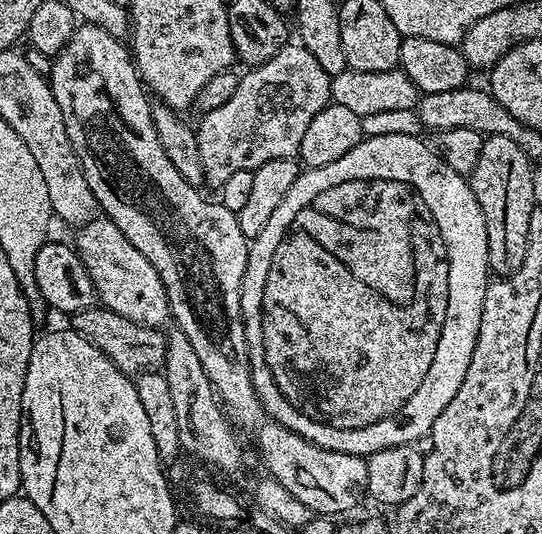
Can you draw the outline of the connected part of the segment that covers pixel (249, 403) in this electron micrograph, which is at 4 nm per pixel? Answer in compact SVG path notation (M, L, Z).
M80 25L75 28L68 44L51 62L50 84L54 98L58 101L59 108L62 109L62 121L66 121L66 133L70 137L70 145L74 145L74 153L86 173L86 181L94 193L99 210L114 225L118 225L118 229L122 229L126 241L130 241L130 245L134 245L134 249L138 249L138 253L142 253L142 257L146 257L146 261L150 261L150 265L154 265L154 269L158 269L158 277L162 277L162 285L166 289L171 318L174 320L174 323L176 319L175 326L179 331L186 333L186 337L190 337L190 345L194 345L194 353L198 353L198 361L202 361L202 369L206 369L206 377L210 377L212 386L215 387L216 394L226 408L227 414L237 424L240 422L246 430L253 431L256 434L256 447L260 450L260 455L264 458L265 465L268 466L267 474L271 478L278 480L282 485L282 489L287 489L289 493L294 493L294 497L298 497L298 501L302 501L302 505L309 507L313 515L344 517L340 515L354 510L360 502L365 502L368 493L368 477L366 475L366 469L368 468L367 458L362 455L351 455L350 453L338 453L330 449L322 449L318 445L306 441L306 437L302 437L298 433L286 429L280 423L275 423L273 419L269 419L265 414L264 407L260 404L260 394L256 392L252 384L252 369L248 362L248 343L244 339L244 318L242 317L242 309L240 308L242 281L246 273L246 261L248 260L250 241L244 236L242 229L238 225L237 212L226 209L218 201L212 200L211 203L210 200L203 199L199 195L201 192L197 188L191 187L186 181L186 177L181 177L178 169L174 169L174 165L170 165L170 161L166 158L166 153L162 153L162 144L158 142L158 133L154 129L152 103L146 94L146 88L140 74L136 72L136 64L133 60L131 50L121 40L110 36L109 33L106 33L105 29L96 26Z

